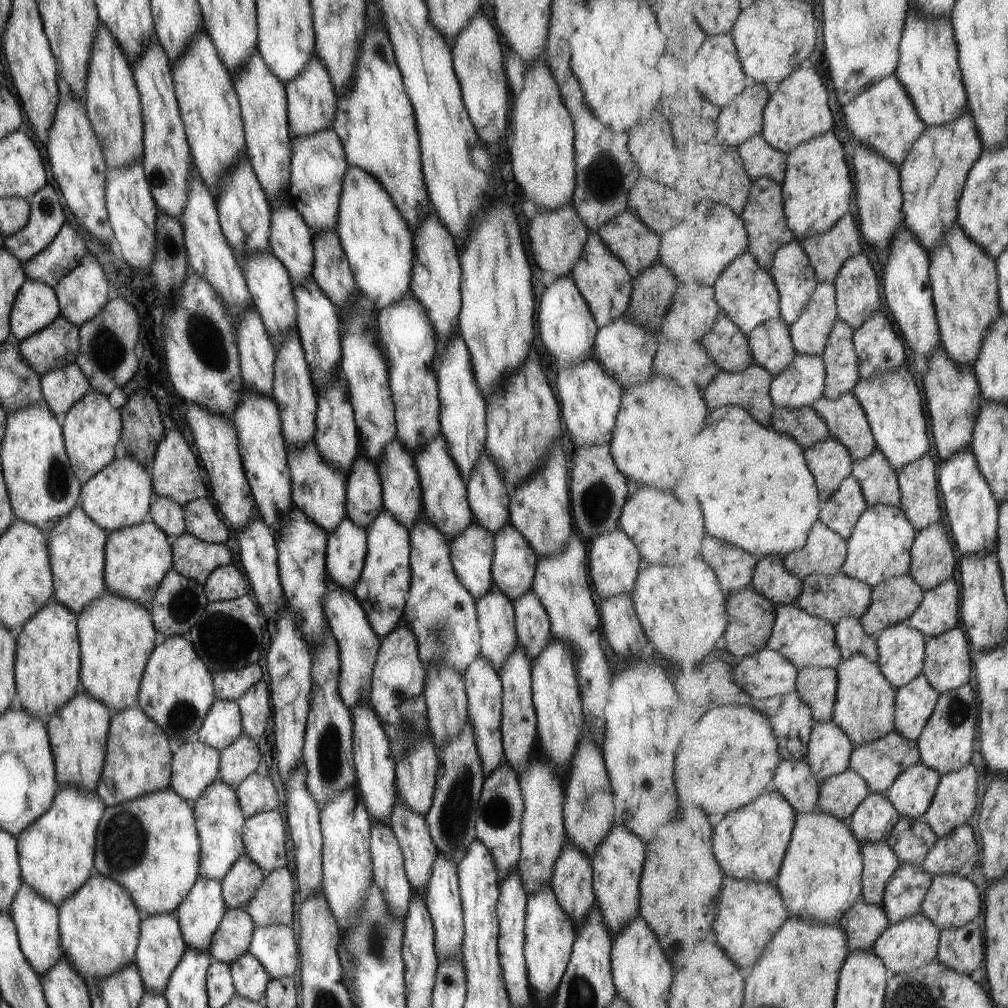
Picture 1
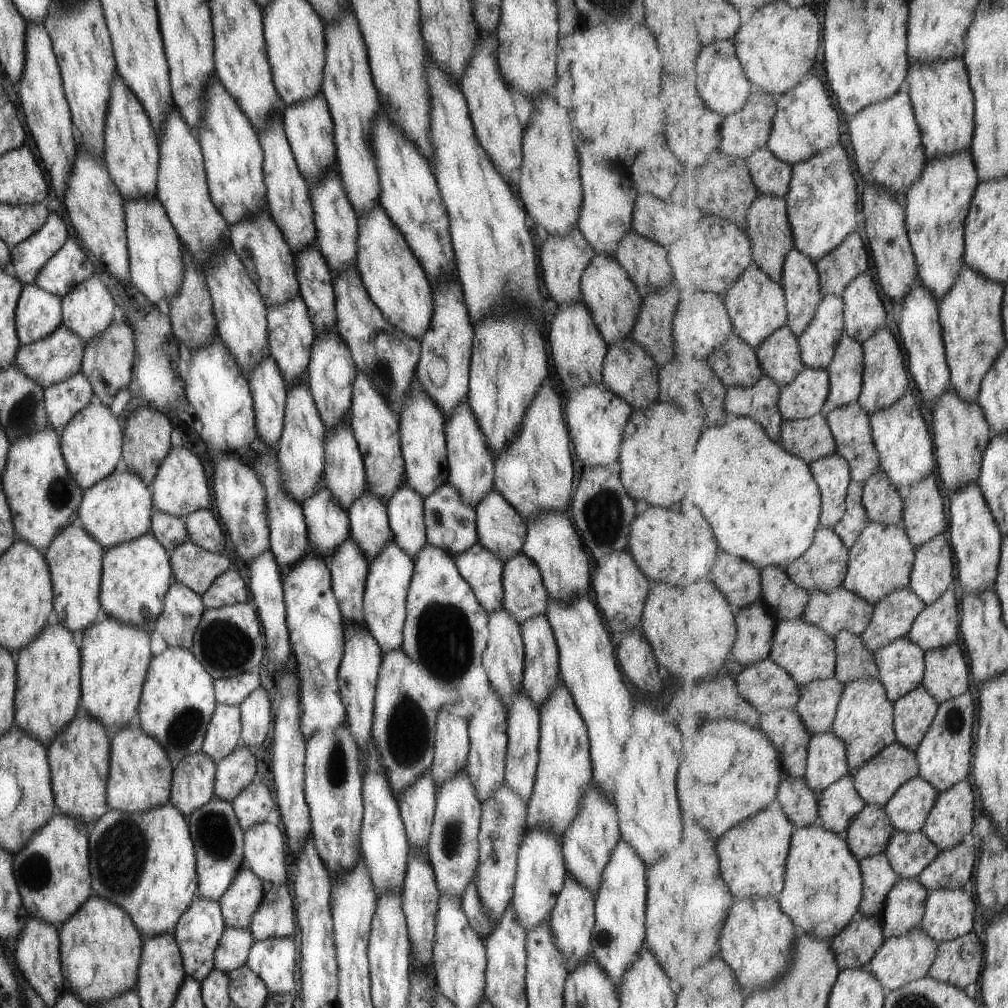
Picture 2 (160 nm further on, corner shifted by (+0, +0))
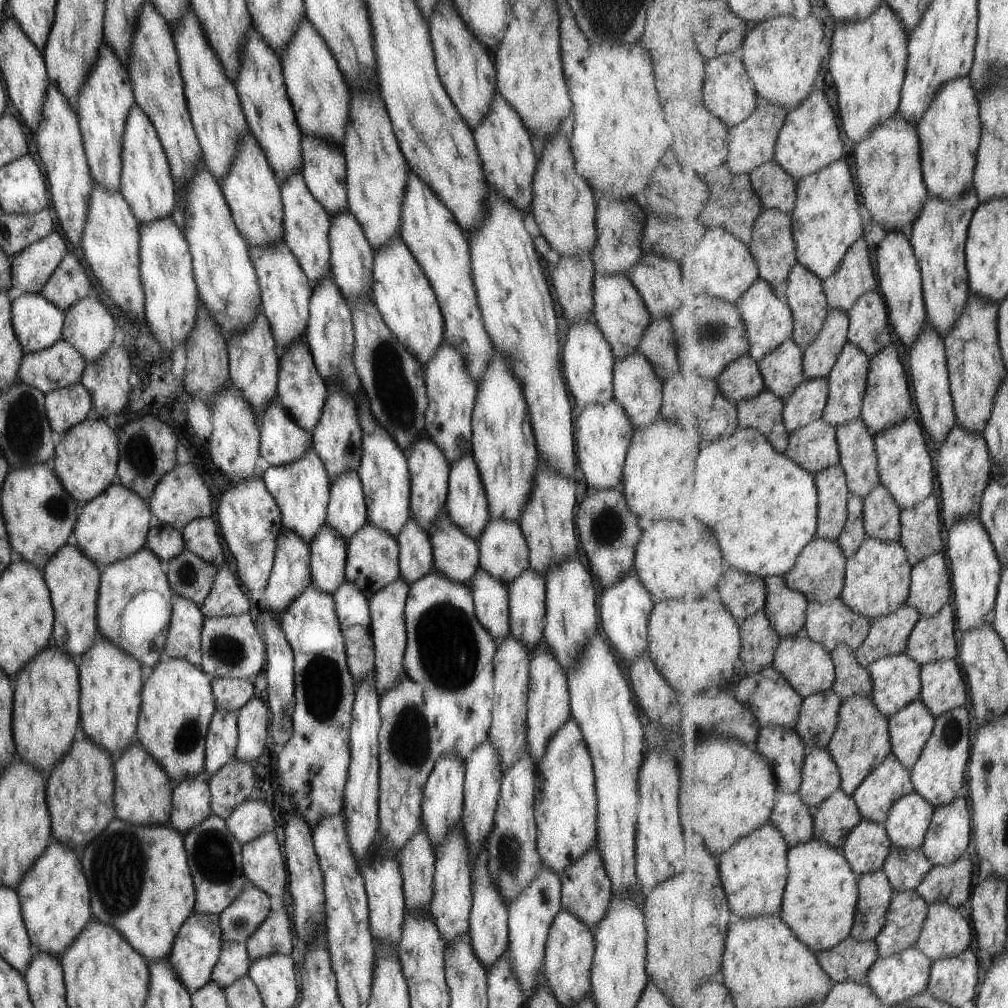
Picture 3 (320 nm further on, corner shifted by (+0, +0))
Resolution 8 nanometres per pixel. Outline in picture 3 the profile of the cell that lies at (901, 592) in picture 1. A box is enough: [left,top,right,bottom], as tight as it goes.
[856,604,922,669]

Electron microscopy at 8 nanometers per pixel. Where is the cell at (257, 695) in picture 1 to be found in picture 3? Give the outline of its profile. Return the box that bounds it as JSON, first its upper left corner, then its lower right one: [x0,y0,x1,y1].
[235,696,268,762]

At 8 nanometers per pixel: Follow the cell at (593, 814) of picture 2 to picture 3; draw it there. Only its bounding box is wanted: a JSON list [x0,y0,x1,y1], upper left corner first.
[560,844,611,928]

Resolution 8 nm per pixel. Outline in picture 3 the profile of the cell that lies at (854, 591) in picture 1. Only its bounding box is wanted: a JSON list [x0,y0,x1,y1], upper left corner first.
[805,598,872,653]

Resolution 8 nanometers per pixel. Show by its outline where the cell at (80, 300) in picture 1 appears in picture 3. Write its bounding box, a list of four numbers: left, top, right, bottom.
[62,294,114,363]

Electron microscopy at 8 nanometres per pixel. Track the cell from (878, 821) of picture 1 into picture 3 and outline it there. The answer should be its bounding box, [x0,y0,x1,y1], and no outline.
[841,820,893,877]

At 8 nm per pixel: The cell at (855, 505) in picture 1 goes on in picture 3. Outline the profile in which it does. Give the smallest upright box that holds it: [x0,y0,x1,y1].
[838,493,868,558]

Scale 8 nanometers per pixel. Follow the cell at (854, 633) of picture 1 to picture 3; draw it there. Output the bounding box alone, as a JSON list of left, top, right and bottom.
[832,644,874,700]

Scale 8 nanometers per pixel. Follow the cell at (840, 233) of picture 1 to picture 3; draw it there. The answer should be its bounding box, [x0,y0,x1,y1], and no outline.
[823,238,877,313]

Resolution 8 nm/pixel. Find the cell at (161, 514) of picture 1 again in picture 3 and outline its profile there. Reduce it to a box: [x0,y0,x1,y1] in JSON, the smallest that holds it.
[145,520,185,563]

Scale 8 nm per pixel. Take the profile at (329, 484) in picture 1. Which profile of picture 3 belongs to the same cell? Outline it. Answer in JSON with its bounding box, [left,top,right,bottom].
[308,522,347,595]

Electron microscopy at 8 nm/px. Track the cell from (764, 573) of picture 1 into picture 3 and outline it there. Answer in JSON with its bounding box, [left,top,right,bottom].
[764,576,810,638]

